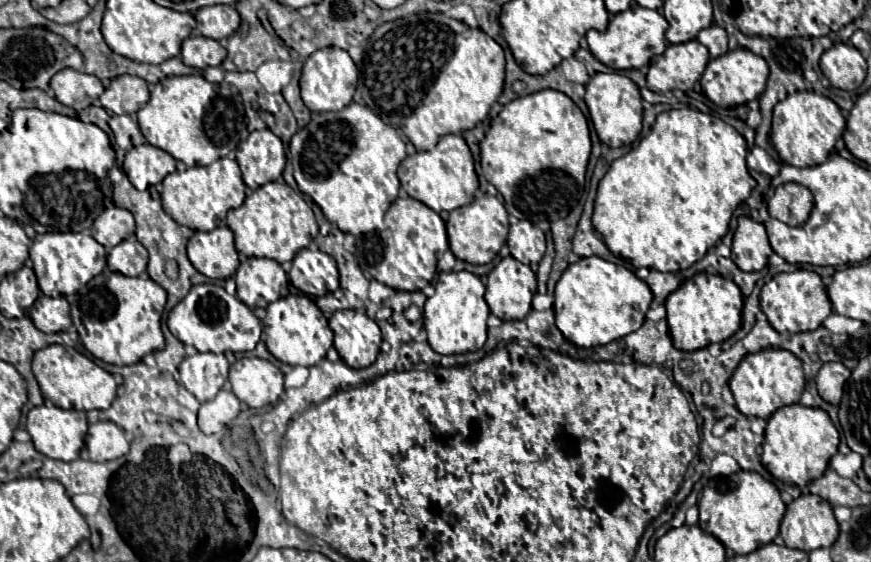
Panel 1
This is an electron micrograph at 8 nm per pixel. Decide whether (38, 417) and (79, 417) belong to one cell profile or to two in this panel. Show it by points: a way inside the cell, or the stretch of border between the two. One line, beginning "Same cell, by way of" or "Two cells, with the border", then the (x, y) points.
Same cell, by way of (55, 423), (70, 415)

